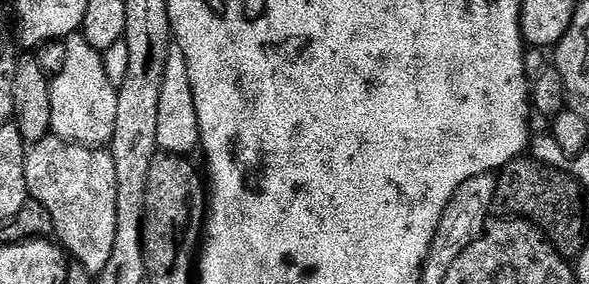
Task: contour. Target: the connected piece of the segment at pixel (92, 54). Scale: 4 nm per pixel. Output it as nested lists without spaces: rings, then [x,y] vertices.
[[[76,37],[68,41],[67,46],[69,58],[65,70],[56,73],[53,78],[55,92],[52,104],[49,104],[49,126],[68,143],[99,148],[115,137],[115,129],[119,124],[120,91],[107,75],[107,66],[103,63],[104,55],[92,47],[86,37]]]

